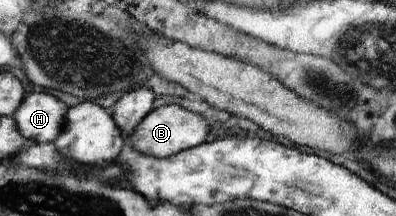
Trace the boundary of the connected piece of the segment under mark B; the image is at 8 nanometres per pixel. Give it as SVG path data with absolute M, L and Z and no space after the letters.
M164 105L148 113L127 138L139 154L161 159L204 144L206 136L208 136L208 121L205 118L178 105Z

